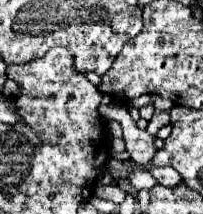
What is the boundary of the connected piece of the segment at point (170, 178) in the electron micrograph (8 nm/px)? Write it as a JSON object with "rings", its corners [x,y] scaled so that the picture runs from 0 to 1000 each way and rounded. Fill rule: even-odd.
{"rings":[[[764,785],[744,813],[773,832],[773,850],[793,869],[823,869],[823,879],[862,879],[862,869],[882,869],[901,850],[892,813],[872,794],[852,794],[852,785]]]}

